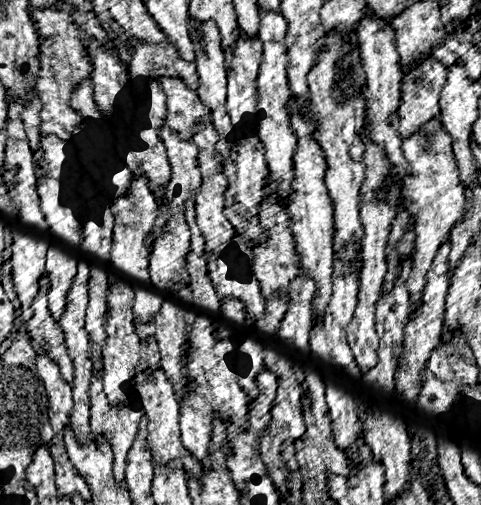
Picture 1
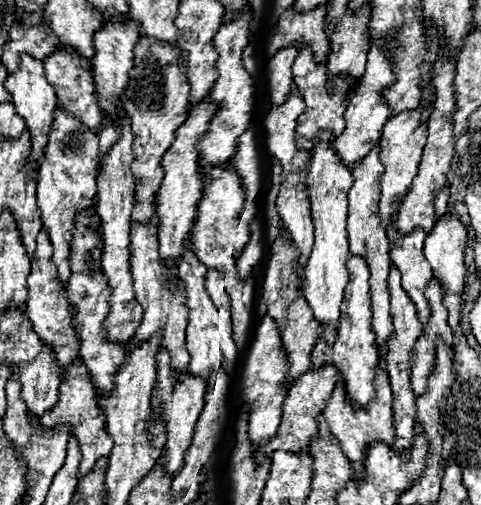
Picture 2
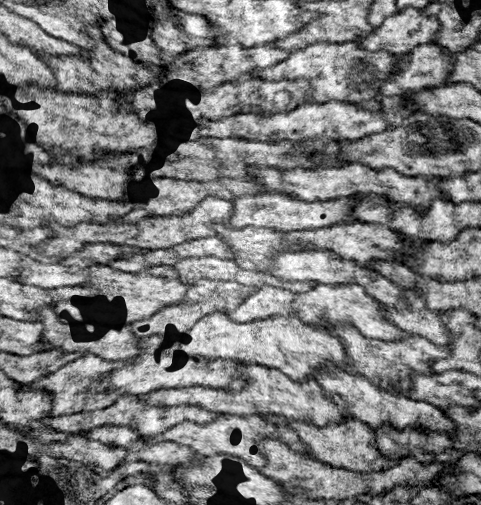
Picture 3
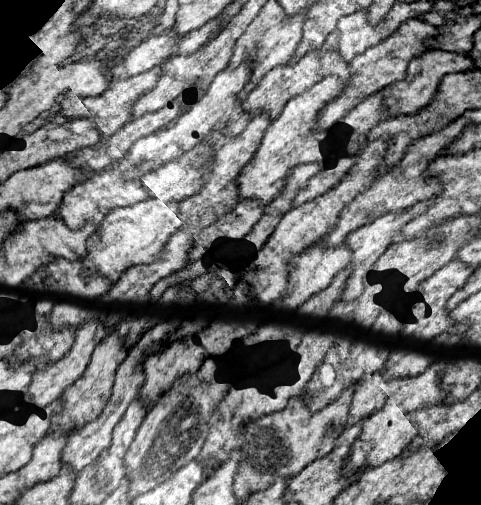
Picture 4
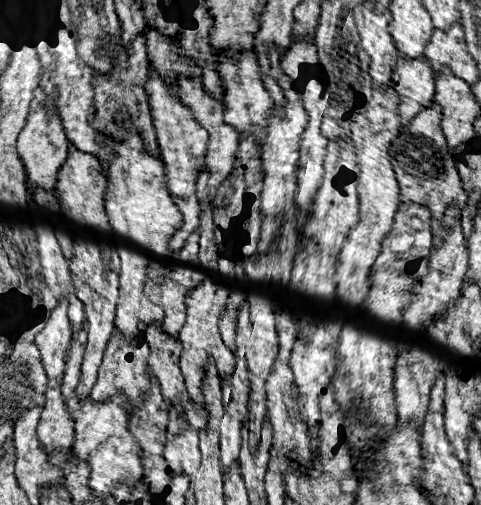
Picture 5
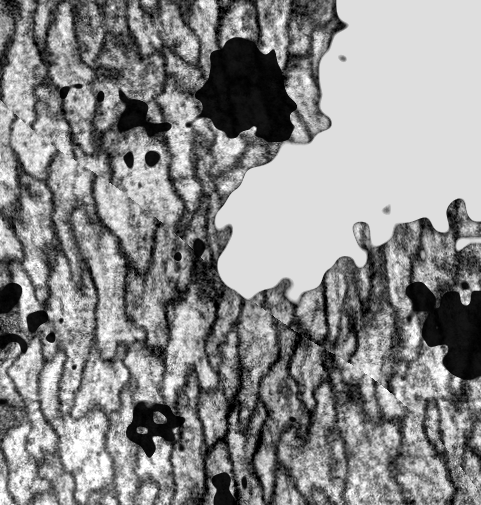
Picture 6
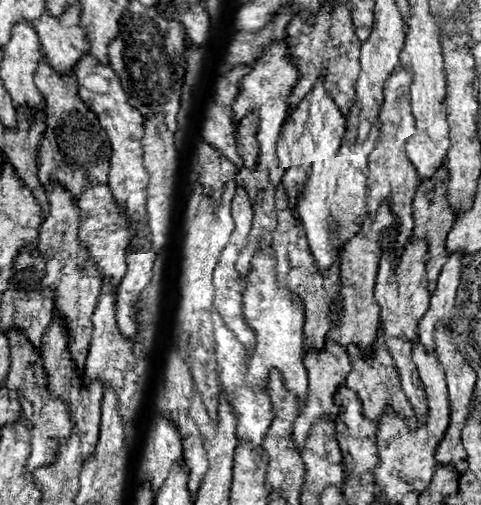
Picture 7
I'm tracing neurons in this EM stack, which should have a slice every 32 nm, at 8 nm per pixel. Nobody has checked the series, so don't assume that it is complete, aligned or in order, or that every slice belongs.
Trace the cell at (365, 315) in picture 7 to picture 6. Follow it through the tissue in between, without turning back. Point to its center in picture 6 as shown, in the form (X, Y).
(103, 257)

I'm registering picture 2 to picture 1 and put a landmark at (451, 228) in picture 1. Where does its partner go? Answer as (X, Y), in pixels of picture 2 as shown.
(42, 225)

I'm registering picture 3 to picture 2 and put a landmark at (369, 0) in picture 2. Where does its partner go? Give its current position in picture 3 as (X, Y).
(478, 405)

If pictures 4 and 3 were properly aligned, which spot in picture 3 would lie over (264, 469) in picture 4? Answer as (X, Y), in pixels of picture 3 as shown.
(375, 64)

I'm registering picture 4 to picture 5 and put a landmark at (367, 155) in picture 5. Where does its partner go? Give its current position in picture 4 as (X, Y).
(246, 396)

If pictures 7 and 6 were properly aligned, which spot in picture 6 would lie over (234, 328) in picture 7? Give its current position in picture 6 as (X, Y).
(221, 331)

